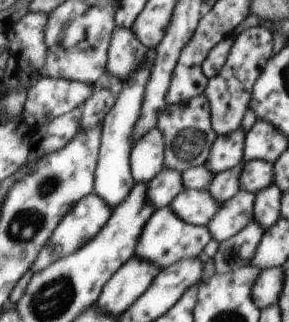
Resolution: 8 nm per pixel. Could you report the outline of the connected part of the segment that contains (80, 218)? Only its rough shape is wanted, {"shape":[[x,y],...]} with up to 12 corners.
{"shape":[[95,192],[81,198],[32,266],[44,270],[100,232],[112,211]]}

